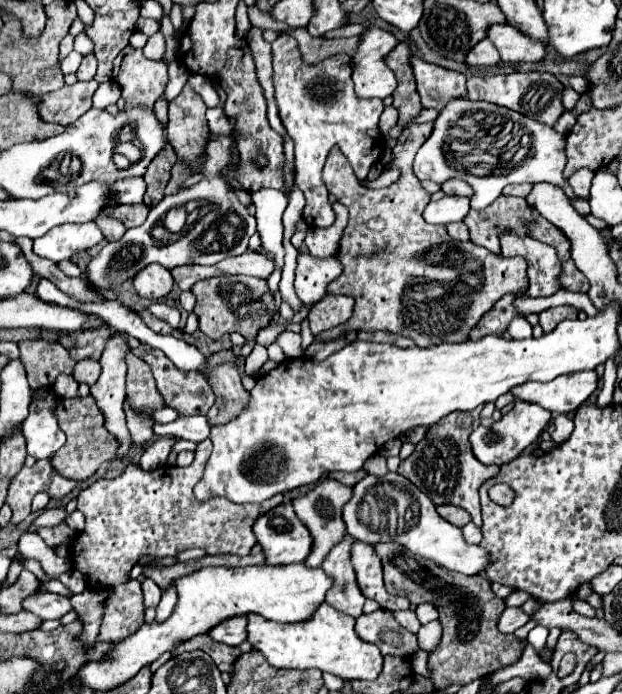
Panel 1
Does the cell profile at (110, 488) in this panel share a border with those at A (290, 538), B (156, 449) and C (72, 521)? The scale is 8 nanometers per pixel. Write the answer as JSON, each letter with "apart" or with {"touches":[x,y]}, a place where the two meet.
{"A":{"touches":[262,514]},"B":{"touches":[151,469]},"C":{"touches":[84,519]}}

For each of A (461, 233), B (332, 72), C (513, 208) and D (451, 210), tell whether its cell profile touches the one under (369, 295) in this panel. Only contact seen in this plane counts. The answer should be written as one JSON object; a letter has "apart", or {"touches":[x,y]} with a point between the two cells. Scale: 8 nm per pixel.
{"A":{"touches":[452,237]},"B":{"touches":[348,163]},"C":{"touches":[484,247]},"D":{"touches":[426,220]}}

